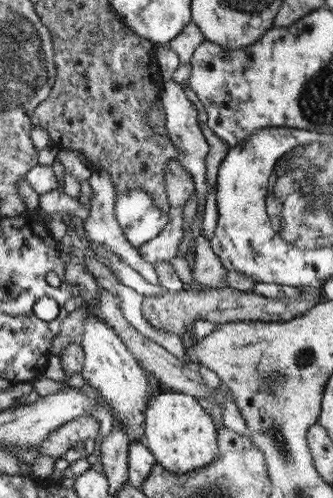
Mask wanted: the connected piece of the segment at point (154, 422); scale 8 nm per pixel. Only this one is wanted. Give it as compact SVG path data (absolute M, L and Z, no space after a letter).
M161 389L146 408L144 443L166 471L184 475L210 465L219 453L217 429L206 406L194 396Z

